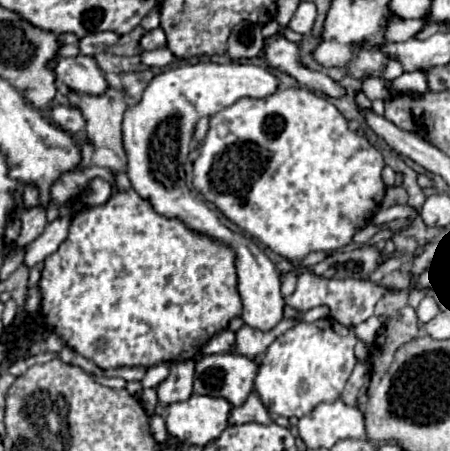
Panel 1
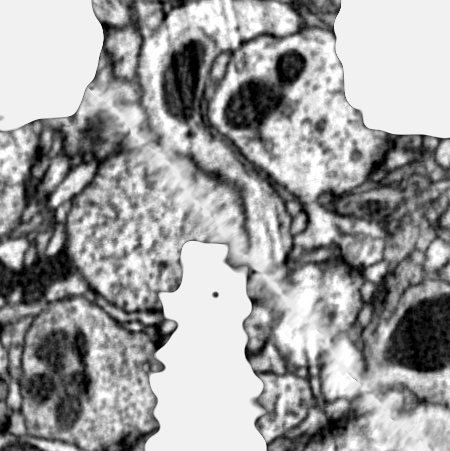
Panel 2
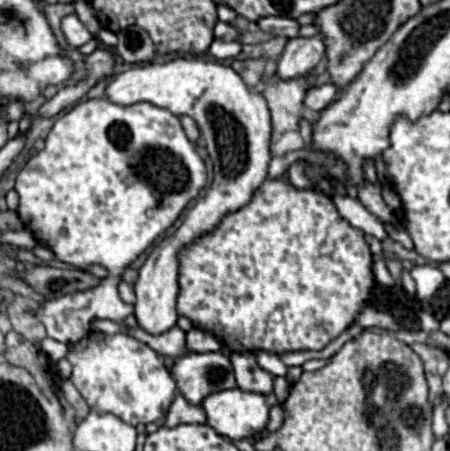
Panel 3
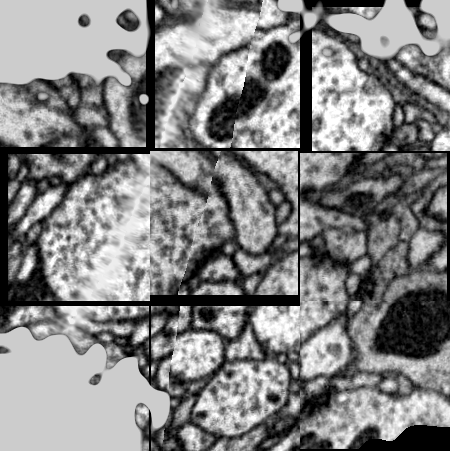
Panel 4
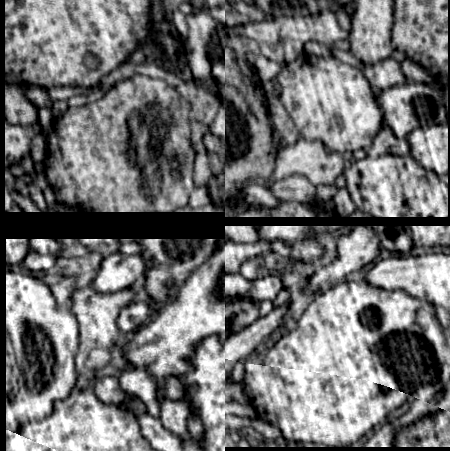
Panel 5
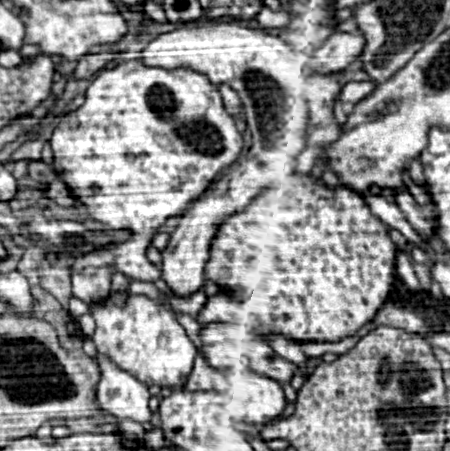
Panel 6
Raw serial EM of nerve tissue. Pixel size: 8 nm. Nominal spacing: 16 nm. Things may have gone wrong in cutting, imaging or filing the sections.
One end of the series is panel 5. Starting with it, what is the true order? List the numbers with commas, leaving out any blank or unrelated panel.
5, 1, 3, 2, 4, 6

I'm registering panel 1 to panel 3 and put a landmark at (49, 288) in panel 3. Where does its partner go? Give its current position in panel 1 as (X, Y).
(363, 269)

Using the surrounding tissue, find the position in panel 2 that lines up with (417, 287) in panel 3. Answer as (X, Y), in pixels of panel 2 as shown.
(23, 259)

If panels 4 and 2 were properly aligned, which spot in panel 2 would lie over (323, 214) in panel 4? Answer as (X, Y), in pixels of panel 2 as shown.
(339, 220)

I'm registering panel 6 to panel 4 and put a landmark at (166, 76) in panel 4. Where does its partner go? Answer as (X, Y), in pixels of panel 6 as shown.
(261, 79)

